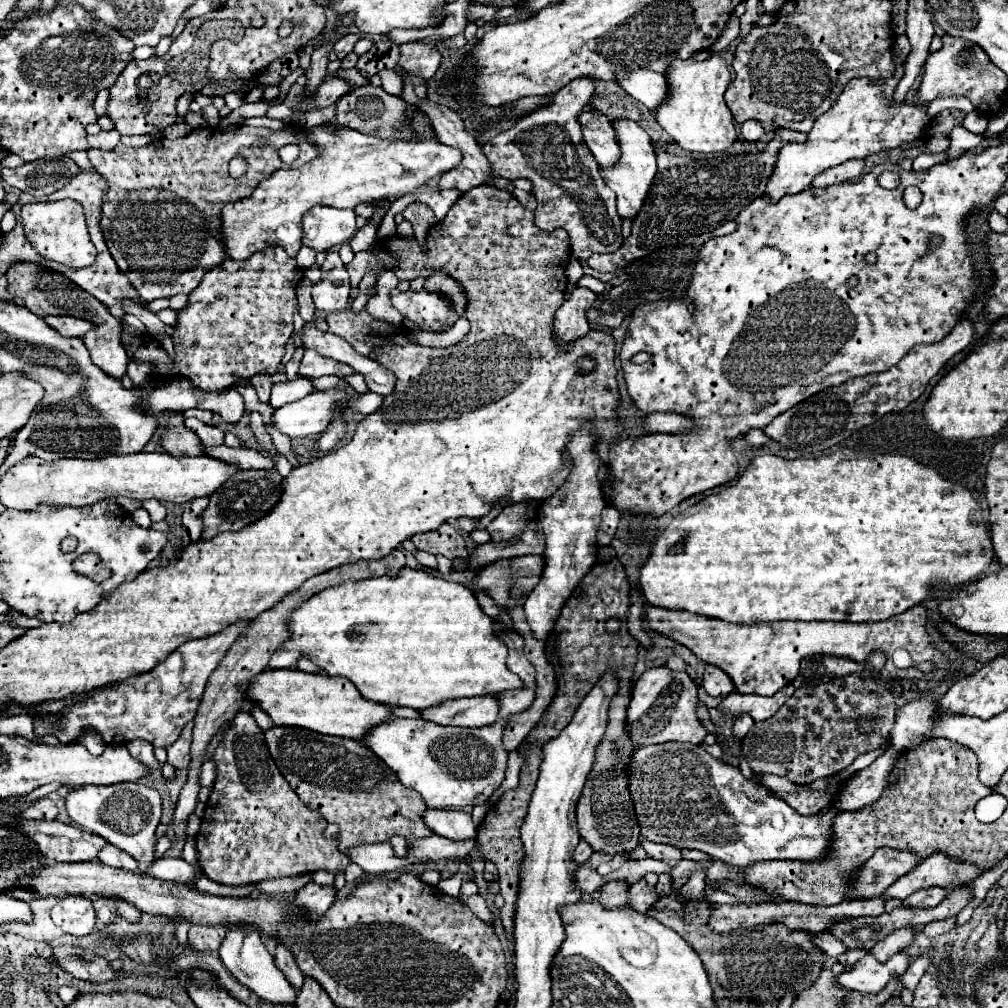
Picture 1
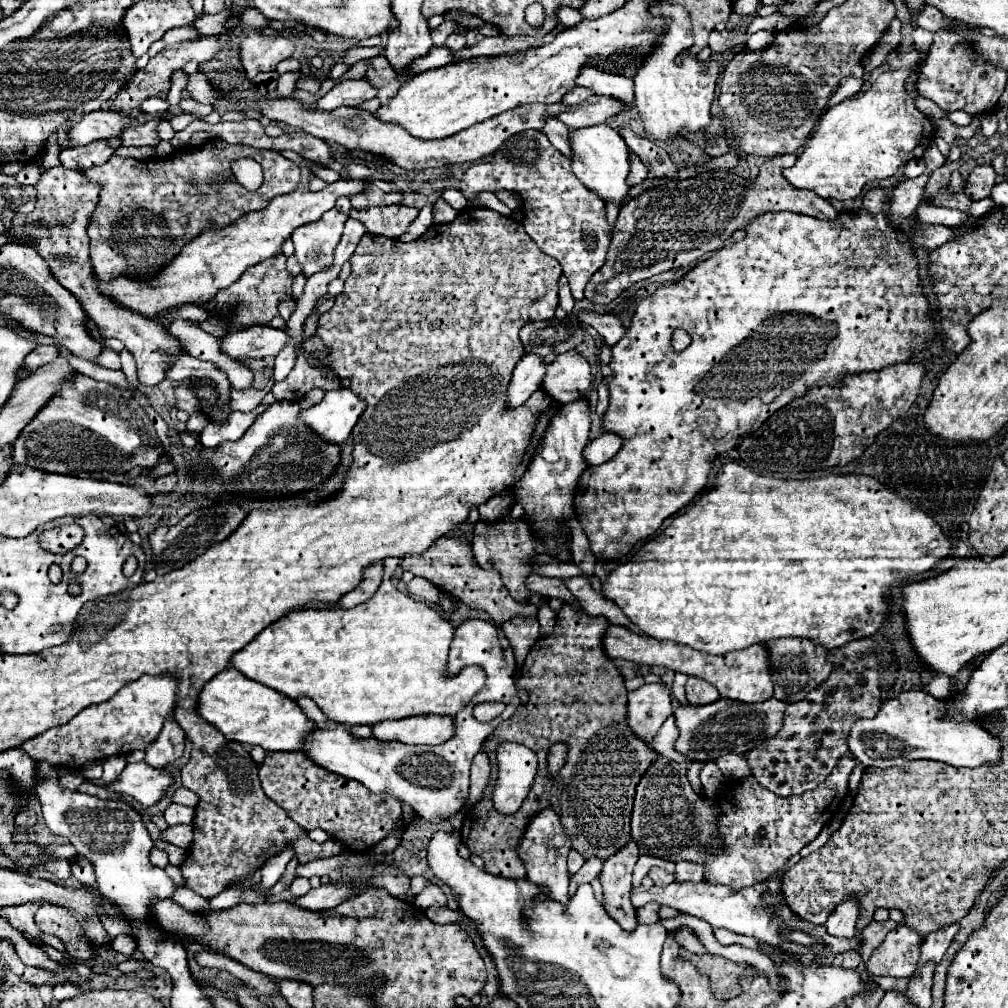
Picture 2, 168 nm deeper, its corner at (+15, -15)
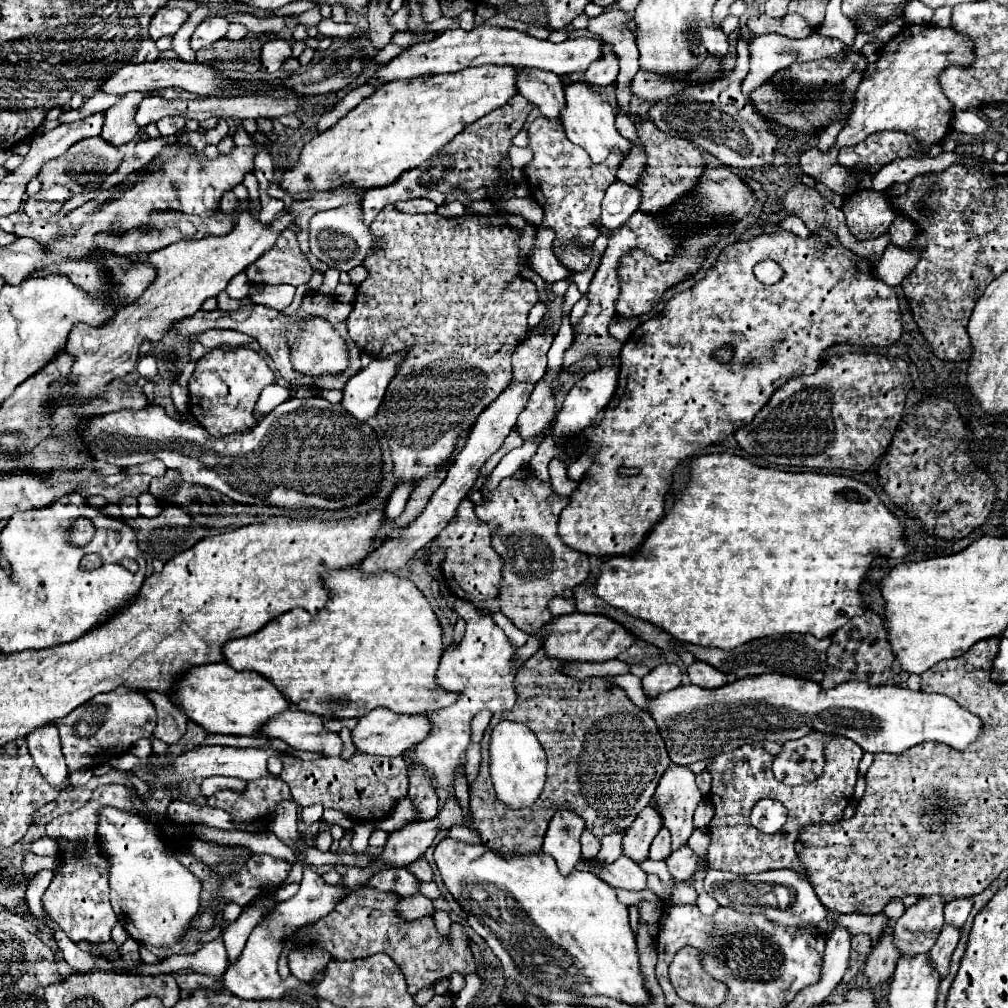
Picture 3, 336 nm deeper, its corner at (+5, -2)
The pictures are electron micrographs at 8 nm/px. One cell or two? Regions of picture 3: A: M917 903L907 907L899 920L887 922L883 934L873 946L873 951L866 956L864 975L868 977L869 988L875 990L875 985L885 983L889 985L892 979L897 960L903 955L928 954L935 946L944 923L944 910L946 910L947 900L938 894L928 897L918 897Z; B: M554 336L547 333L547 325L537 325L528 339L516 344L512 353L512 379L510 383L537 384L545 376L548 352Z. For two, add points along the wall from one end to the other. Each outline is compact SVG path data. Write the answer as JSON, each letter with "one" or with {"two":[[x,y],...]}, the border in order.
{"A":{"two":[[893,923],[893,941],[902,955]]},"B":"one"}

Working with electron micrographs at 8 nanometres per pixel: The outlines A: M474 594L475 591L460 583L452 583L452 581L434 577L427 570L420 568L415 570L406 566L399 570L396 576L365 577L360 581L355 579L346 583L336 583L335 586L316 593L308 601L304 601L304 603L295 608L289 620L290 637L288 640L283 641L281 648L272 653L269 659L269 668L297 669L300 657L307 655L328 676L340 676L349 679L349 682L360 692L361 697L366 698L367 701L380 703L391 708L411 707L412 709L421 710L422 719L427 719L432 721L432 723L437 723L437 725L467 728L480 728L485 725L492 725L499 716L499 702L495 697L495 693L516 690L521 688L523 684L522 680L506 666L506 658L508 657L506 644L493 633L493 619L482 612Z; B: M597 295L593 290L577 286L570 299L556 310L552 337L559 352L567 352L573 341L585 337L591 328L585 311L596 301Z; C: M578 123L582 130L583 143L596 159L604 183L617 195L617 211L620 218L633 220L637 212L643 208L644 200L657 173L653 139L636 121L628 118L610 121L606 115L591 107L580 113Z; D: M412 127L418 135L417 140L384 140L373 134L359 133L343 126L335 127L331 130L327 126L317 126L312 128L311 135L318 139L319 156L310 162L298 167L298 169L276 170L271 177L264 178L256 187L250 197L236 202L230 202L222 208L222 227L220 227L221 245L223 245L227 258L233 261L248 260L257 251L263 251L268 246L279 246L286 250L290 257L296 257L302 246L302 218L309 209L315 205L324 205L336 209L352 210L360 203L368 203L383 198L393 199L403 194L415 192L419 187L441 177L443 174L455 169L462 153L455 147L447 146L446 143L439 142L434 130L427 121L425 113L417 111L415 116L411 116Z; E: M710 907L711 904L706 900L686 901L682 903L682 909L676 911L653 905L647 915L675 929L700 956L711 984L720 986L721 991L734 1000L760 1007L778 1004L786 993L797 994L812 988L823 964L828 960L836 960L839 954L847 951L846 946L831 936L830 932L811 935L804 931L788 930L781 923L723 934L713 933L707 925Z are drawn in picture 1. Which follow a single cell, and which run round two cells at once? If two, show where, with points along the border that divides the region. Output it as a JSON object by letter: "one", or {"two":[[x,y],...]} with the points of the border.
{"A":{"two":[[494,696],[492,694],[484,694],[460,697],[420,709]]},"B":"one","C":{"two":[[611,121],[620,153],[614,164],[600,167]]},"D":"one","E":{"two":[[811,935],[812,942],[828,959]]}}

